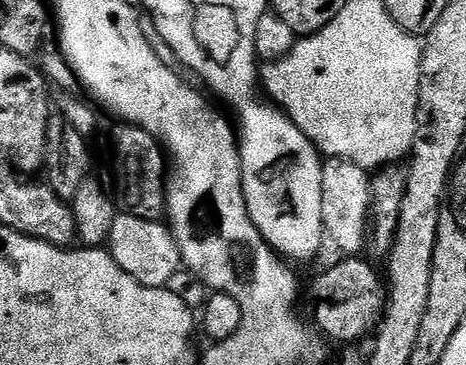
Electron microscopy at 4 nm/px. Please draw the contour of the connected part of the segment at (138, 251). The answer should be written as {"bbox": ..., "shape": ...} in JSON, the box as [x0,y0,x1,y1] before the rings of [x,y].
{"bbox":[106,212,182,287],"shape":[[[131,212],[117,213],[106,246],[118,268],[122,268],[122,272],[126,272],[143,286],[167,287],[168,281],[182,270],[182,259],[176,238],[163,221],[142,220],[140,215]]]}

